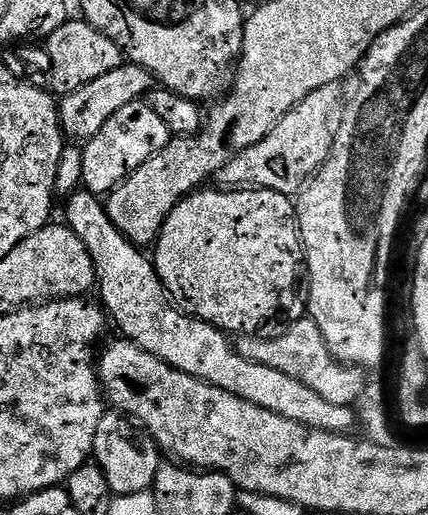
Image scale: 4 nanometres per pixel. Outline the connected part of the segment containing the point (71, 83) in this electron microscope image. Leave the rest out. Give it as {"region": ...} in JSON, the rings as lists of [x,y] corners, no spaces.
{"region":[[[68,19],[52,35],[45,38],[44,48],[48,59],[52,59],[52,67],[48,74],[49,88],[59,98],[67,97],[72,91],[80,91],[84,83],[92,83],[92,79],[100,79],[100,75],[108,75],[108,71],[116,71],[116,67],[124,64],[124,50],[108,35],[96,31],[84,19]]]}

